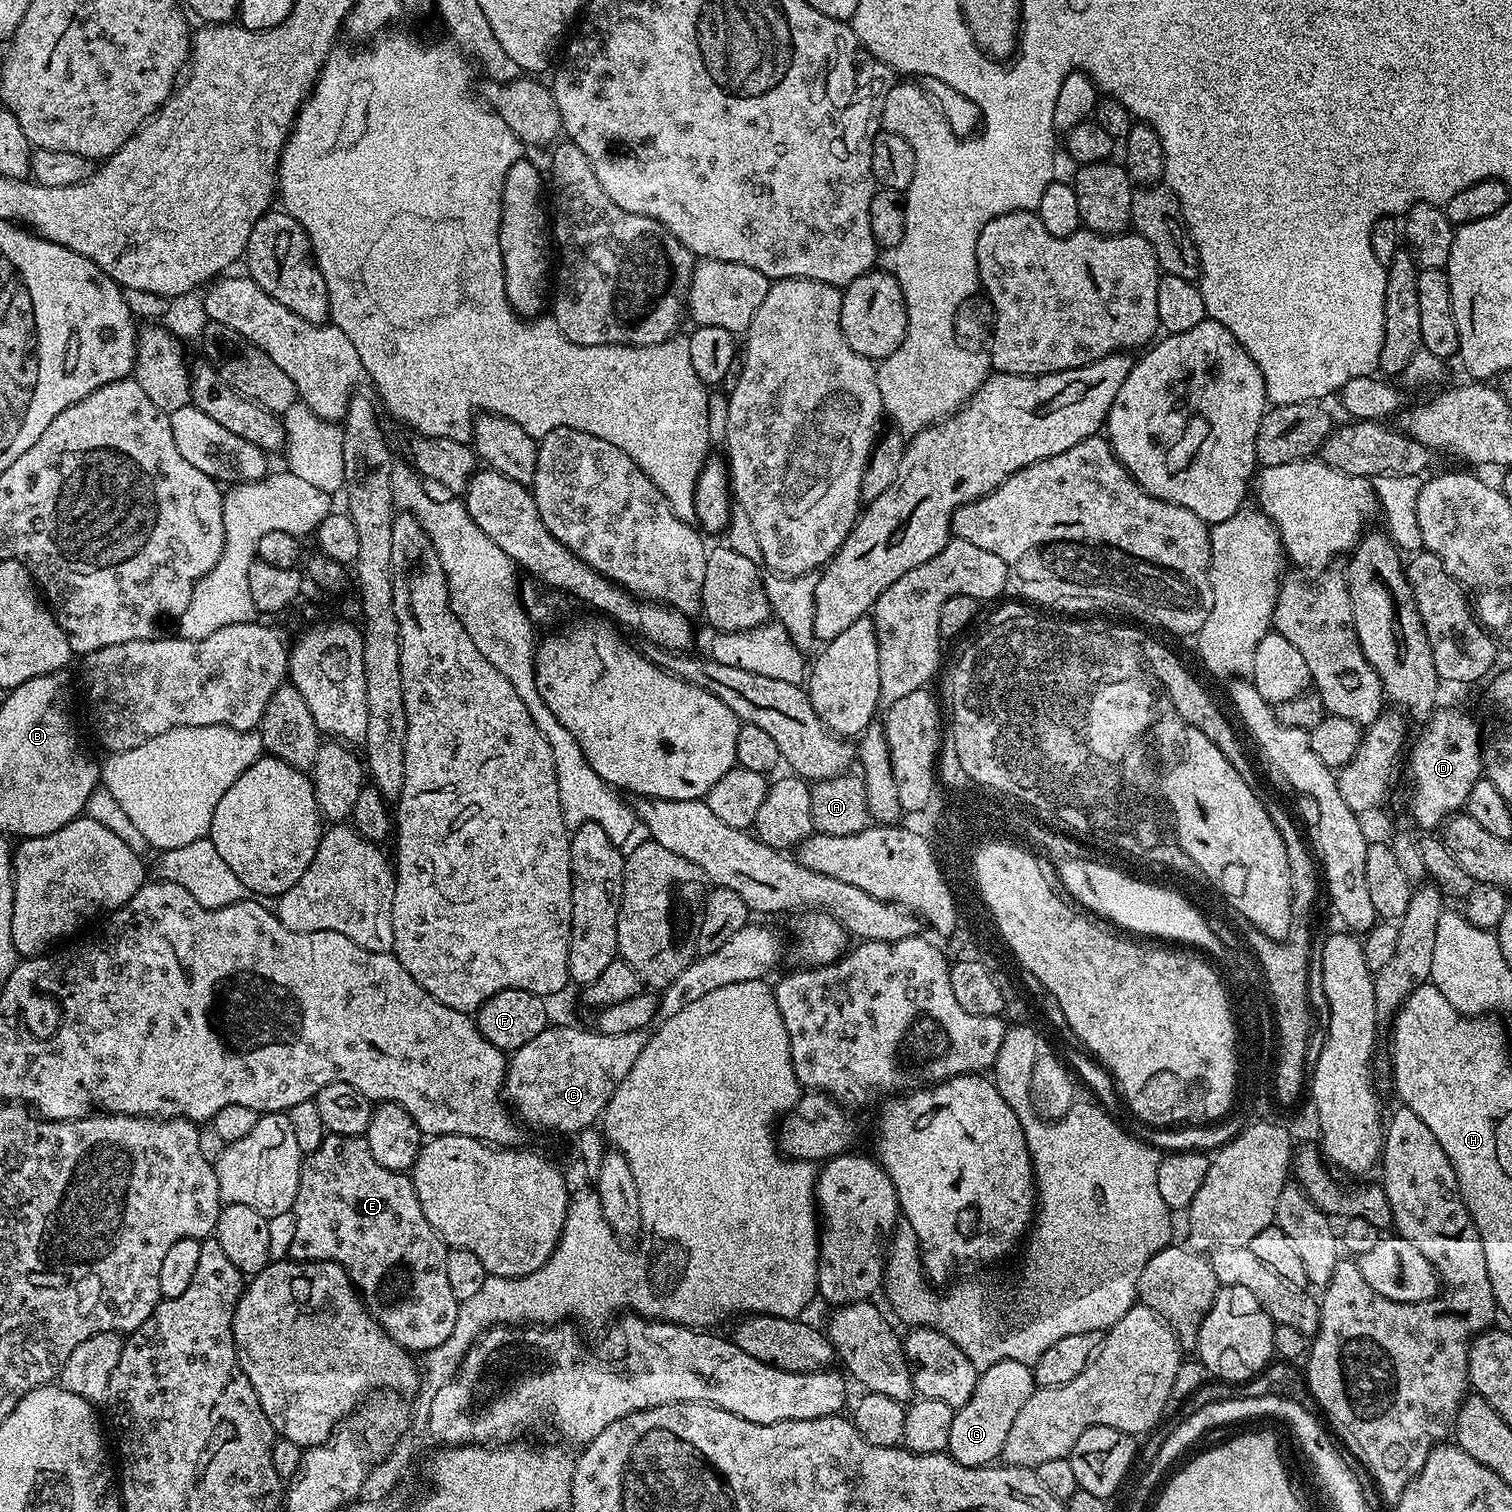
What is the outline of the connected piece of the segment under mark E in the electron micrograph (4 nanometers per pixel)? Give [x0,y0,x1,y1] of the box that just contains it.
[288,1135,460,1354]

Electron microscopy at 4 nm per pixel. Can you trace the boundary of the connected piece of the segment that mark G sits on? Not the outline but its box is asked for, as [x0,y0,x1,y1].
[946,1360,1036,1468]

